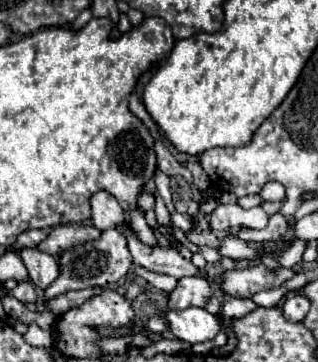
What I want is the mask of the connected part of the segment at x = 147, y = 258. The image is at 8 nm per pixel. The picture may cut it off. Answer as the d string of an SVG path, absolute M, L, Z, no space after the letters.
M121 224L119 228L127 238L127 246L129 246L133 262L137 266L143 266L143 268L159 272L159 274L171 274L175 278L203 276L201 270L197 270L189 260L181 258L177 250L161 248L161 246L157 246L157 248L143 246L143 242L139 242L139 238L135 238L135 234L129 230L127 224Z

